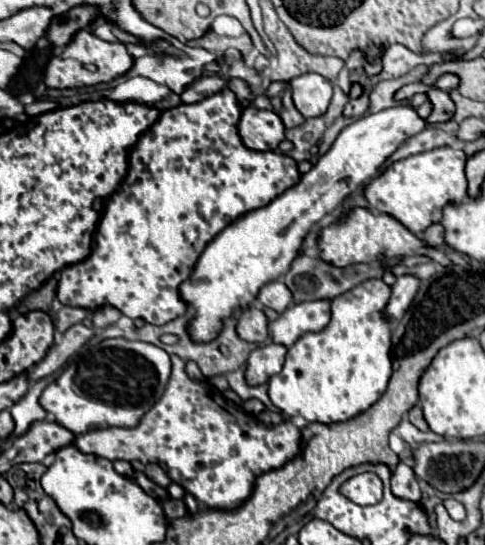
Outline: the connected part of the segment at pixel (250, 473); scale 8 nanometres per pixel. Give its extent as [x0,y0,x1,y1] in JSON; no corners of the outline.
[76,355,302,511]

